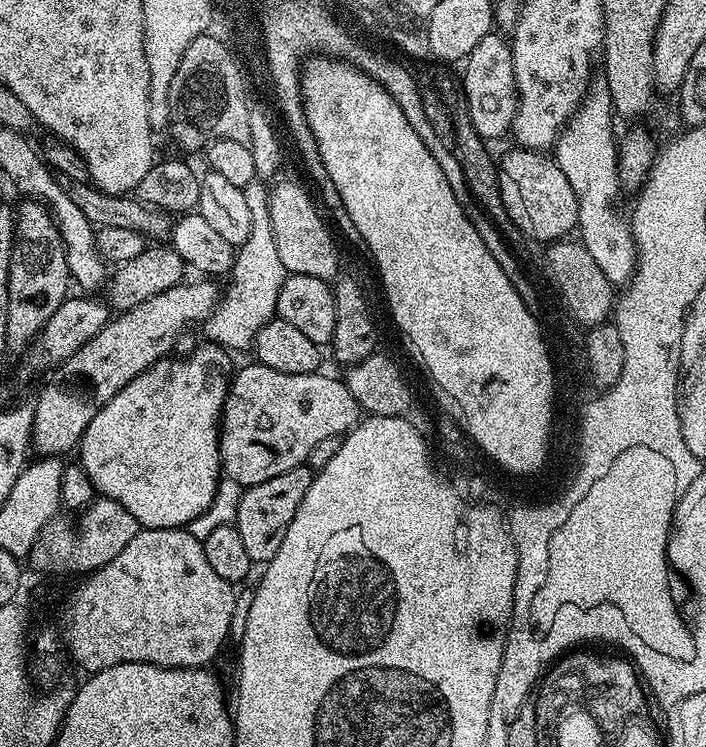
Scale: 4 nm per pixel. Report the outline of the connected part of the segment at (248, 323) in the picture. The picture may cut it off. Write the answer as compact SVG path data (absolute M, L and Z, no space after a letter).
M257 178L244 188L246 207L250 210L250 238L239 245L236 261L227 277L228 289L223 289L216 309L203 321L202 329L209 341L215 342L225 350L231 348L253 347L258 330L266 326L276 316L276 307L286 275L282 258L278 258L278 246L274 246L274 230L270 222L268 205L269 185Z

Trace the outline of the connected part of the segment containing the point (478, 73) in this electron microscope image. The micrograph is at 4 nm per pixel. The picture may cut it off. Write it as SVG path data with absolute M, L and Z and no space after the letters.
M490 34L486 38L482 38L482 42L478 42L478 46L474 46L474 50L466 57L462 64L462 67L464 67L462 83L468 109L470 110L470 122L474 122L474 130L478 130L478 134L485 142L500 140L504 135L507 137L512 131L512 123L516 117L516 83L514 82L512 45L505 37L503 40L502 37L496 35L500 34Z

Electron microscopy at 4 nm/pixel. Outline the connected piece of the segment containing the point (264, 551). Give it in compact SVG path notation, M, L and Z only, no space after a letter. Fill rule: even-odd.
M303 463L294 470L286 470L286 474L278 474L278 478L266 478L266 482L258 482L241 491L244 493L236 504L234 526L238 534L242 534L246 554L250 554L253 562L267 562L278 554L284 532L290 526L298 506L302 506L302 498L306 498L306 490L310 490L313 475L313 469Z

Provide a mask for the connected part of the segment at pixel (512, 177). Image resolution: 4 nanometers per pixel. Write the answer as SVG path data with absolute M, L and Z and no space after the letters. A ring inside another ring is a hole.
M516 146L513 149L513 152L506 153L502 158L499 157L498 171L502 202L506 202L506 210L518 226L518 230L524 233L529 241L544 240L543 242L563 240L569 234L575 233L578 228L578 198L574 198L574 190L570 187L570 181L566 179L566 174L562 174L555 159L534 148Z

